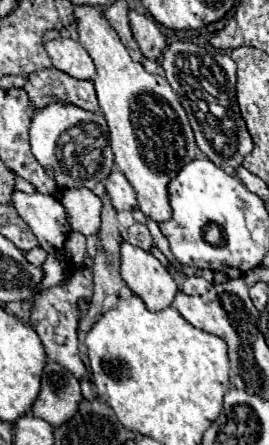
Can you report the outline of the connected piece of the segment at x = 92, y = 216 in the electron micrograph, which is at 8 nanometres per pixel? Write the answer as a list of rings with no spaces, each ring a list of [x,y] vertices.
[[[88,188],[64,190],[64,194],[66,194],[66,220],[68,220],[70,228],[72,228],[74,232],[82,232],[84,236],[96,234],[98,228],[100,228],[100,208],[102,208],[100,198],[94,196],[94,192],[88,190]]]

